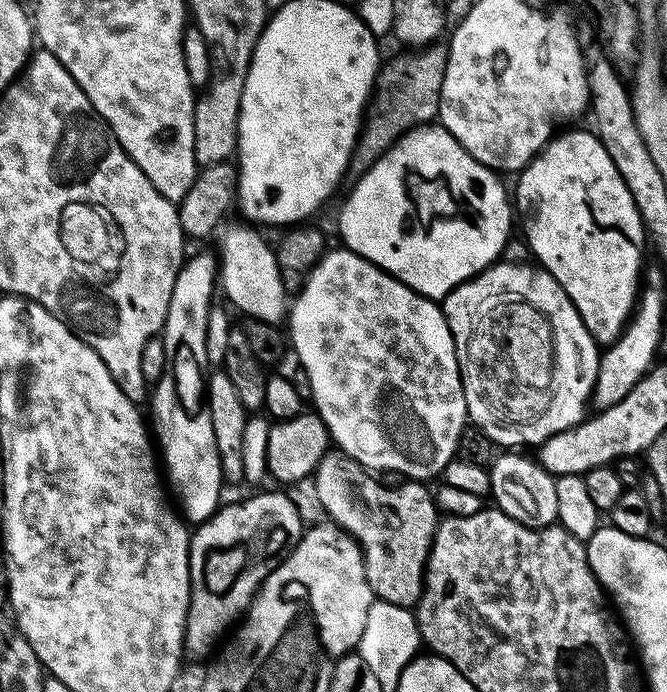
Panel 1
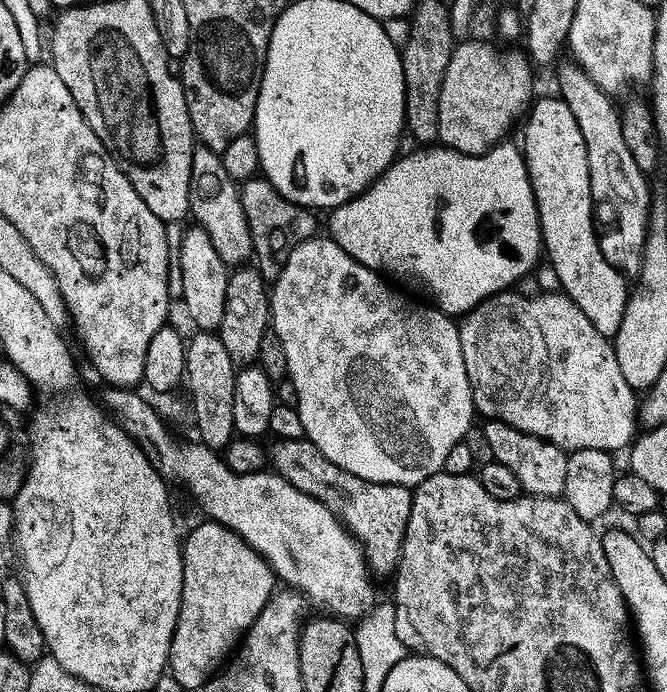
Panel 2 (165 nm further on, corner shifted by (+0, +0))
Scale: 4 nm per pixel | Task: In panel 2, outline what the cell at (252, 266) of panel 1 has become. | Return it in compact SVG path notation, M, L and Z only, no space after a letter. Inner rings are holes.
M203 146L193 147L192 161L190 162L190 202L188 206L191 219L210 236L214 248L227 266L243 265L247 261L244 259L249 259L252 256L250 226L246 226L246 214L242 210L240 189L237 181L232 180L230 174L226 174L226 166L222 166L220 153Z

